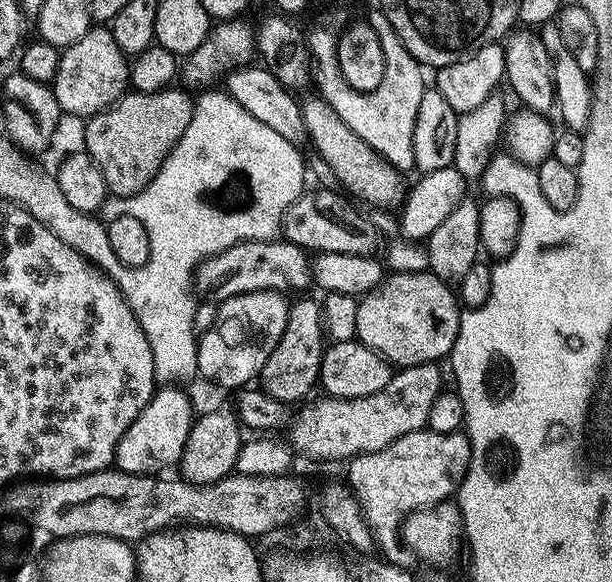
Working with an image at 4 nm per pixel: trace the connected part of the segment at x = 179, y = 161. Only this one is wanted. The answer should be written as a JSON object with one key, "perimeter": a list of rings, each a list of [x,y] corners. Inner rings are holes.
{"perimeter":[[[205,91],[196,98],[187,131],[152,184],[142,193],[128,197],[121,206],[147,227],[151,239],[151,255],[147,263],[149,269],[153,269],[153,277],[161,281],[161,289],[169,289],[169,285],[173,285],[173,289],[177,289],[177,285],[188,285],[192,289],[185,293],[185,301],[195,295],[194,270],[202,261],[230,249],[246,237],[251,241],[276,238],[282,232],[289,209],[302,196],[301,184],[305,181],[305,165],[301,162],[302,150],[298,146],[283,139],[283,135],[267,127],[267,123],[261,123],[228,92],[213,92],[217,91]]]}

